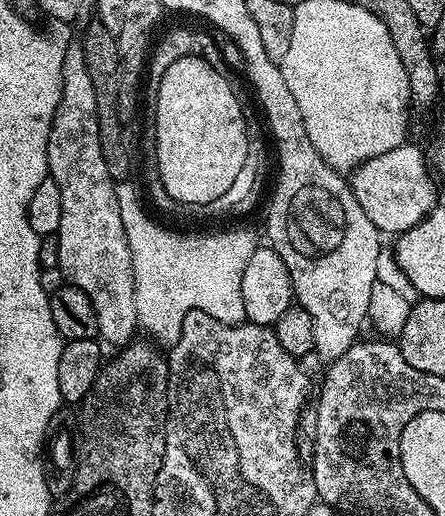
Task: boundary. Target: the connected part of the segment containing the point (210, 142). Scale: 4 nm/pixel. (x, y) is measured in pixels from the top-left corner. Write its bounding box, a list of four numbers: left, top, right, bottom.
[154,57,250,207]

